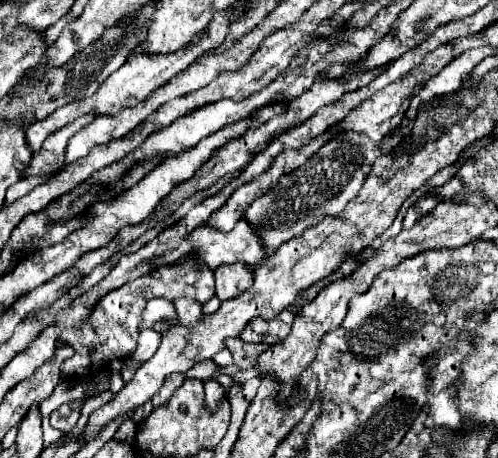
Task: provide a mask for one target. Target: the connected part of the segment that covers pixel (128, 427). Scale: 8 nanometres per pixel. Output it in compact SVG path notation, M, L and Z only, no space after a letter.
M132 419L124 421L114 435L114 440L133 439L137 434L137 427Z

